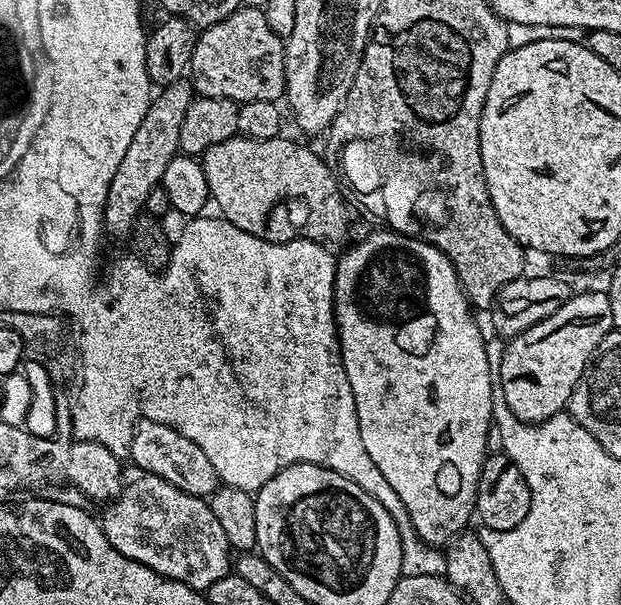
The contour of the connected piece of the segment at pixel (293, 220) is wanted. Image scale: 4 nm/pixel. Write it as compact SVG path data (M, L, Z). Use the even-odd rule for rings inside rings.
M235 135L224 139L222 143L216 143L212 147L208 147L205 153L200 157L202 166L204 167L204 179L208 179L208 191L210 192L210 200L216 206L217 212L225 217L229 224L240 227L240 231L248 231L248 235L256 235L261 241L294 241L298 237L307 236L312 241L321 241L323 243L331 243L330 241L342 241L346 237L346 205L342 202L344 198L343 190L340 188L339 178L336 176L335 170L330 169L313 153L310 149L305 149L302 145L297 145L294 141L289 141L286 135L279 135L272 139L252 139Z

